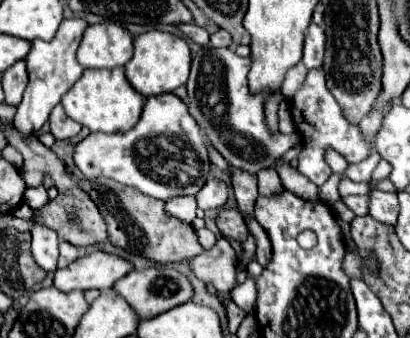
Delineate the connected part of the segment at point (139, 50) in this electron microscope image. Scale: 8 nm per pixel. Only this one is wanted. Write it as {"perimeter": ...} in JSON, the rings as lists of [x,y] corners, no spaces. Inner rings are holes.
{"perimeter":[[[151,29],[146,34],[140,34],[134,38],[134,56],[126,64],[126,78],[132,84],[136,92],[140,92],[144,98],[174,92],[178,86],[186,84],[190,74],[190,48],[188,42],[180,36],[174,36],[170,32]]]}

